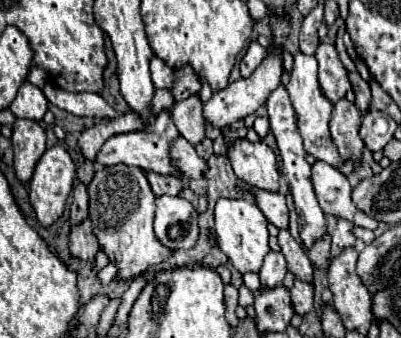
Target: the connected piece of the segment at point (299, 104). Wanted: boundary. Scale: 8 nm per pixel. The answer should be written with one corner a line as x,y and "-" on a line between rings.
297,53
297,55
295,55
295,65
293,65
291,79
289,79
289,83
287,83
287,93
289,93
291,105
293,105
293,109
295,109
297,127
299,127
299,133
301,133
301,137
303,137
305,151
307,151
309,155
313,155
315,159
321,159
321,161
329,163
331,167
339,169
345,161
341,159
341,155
339,155
339,151
337,151
337,145
333,143
333,137
331,137
331,131
329,131
329,121
331,121
333,105
331,105
329,99
319,91
317,59
315,59
315,57
309,57
309,55
303,55
303,53

